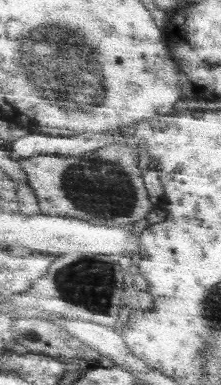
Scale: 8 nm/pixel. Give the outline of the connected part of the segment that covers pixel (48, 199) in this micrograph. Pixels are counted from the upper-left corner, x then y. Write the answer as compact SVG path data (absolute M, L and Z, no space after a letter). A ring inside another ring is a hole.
M111 146L99 153L77 158L35 155L19 159L28 173L42 213L79 218L109 227L133 225L145 219L156 207L139 167L139 152L131 146Z

